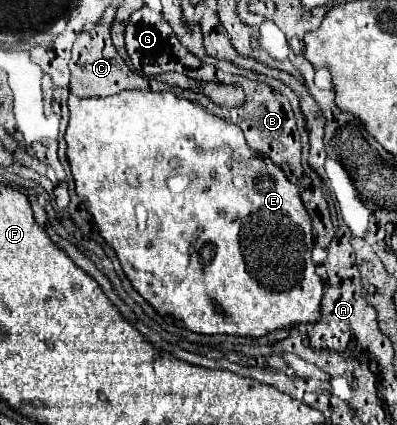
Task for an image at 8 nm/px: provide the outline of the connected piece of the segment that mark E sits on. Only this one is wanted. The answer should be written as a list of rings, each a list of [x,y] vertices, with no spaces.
[[[129,90],[103,98],[69,96],[69,126],[65,140],[77,196],[93,216],[103,240],[115,250],[131,286],[155,308],[159,316],[171,316],[179,326],[197,334],[233,334],[247,338],[261,338],[273,330],[289,328],[295,324],[319,322],[323,282],[315,272],[315,264],[311,262],[313,228],[311,218],[299,198],[299,188],[289,184],[279,166],[271,164],[247,146],[239,126],[223,122],[221,118],[205,112],[199,104],[187,102],[173,92]]]

